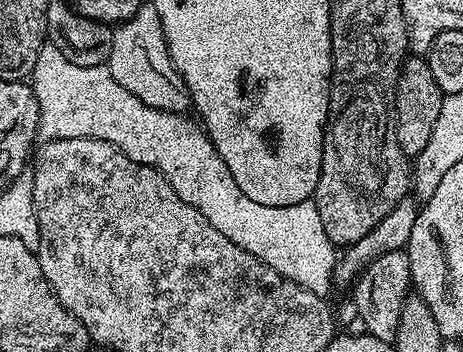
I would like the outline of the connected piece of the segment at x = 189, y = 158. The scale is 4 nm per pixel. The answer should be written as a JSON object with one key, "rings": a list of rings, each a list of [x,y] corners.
{"rings":[[[45,42],[40,47],[38,62],[32,71],[30,83],[38,98],[39,135],[45,141],[89,136],[110,142],[115,148],[121,148],[134,162],[145,164],[161,172],[166,182],[174,186],[174,194],[190,202],[190,206],[194,206],[194,210],[198,210],[198,214],[202,214],[202,218],[206,218],[206,222],[210,222],[214,230],[226,234],[226,238],[230,238],[234,246],[242,246],[242,250],[254,254],[254,258],[266,262],[266,266],[278,270],[278,274],[310,290],[316,296],[324,298],[329,295],[328,291],[333,291],[332,272],[336,269],[338,248],[330,242],[330,238],[326,238],[326,226],[322,226],[322,214],[318,214],[315,199],[303,200],[294,206],[262,206],[262,202],[254,202],[254,198],[246,198],[238,182],[234,182],[234,174],[230,174],[226,162],[222,162],[218,150],[212,144],[212,139],[195,119],[187,120],[189,118],[187,115],[146,106],[142,98],[118,86],[118,82],[114,82],[107,67],[78,66],[70,62],[70,58],[66,58],[66,54],[62,54],[62,50],[58,50],[58,46],[50,42]]]}

